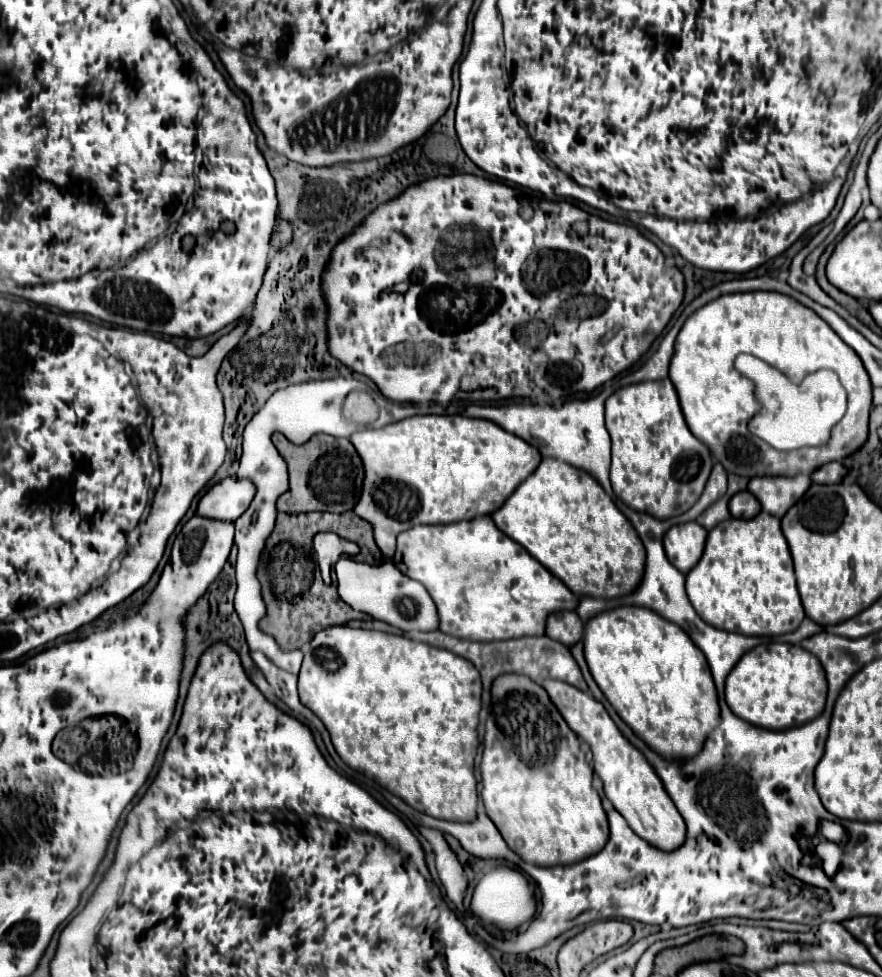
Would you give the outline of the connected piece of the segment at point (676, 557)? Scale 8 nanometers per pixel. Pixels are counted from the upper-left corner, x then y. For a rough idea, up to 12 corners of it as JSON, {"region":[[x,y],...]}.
{"region":[[696,521],[664,535],[666,557],[688,573],[702,557],[708,531]]}

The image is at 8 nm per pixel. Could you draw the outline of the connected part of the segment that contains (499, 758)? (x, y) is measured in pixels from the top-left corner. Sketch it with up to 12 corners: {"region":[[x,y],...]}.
{"region":[[492,685],[482,801],[526,863],[608,841],[594,771],[546,691]]}

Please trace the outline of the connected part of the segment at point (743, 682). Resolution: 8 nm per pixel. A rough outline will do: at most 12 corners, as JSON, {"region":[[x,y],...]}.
{"region":[[758,645],[726,679],[744,721],[790,729],[826,705],[800,645]]}

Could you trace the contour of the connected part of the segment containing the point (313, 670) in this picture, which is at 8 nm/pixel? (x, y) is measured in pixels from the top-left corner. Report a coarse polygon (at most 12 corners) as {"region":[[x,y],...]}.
{"region":[[316,633],[300,701],[350,769],[476,819],[482,683],[402,635]]}

